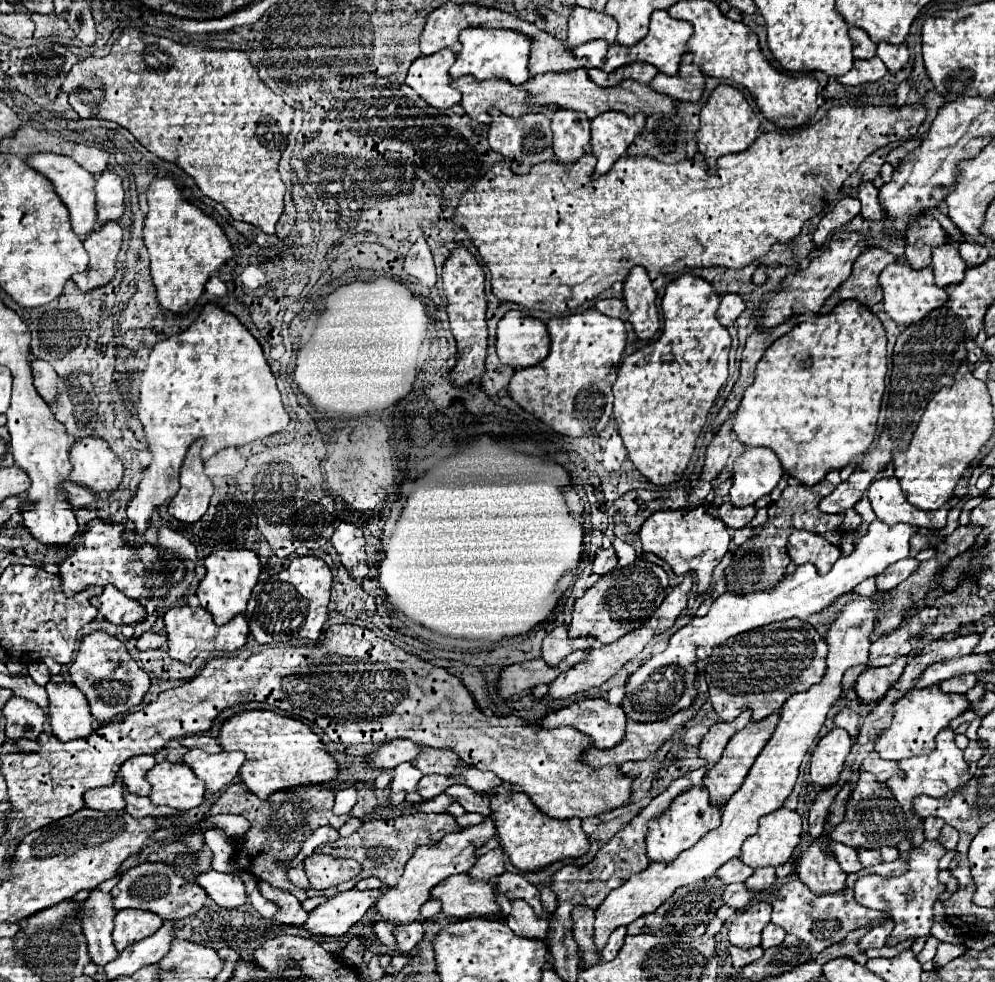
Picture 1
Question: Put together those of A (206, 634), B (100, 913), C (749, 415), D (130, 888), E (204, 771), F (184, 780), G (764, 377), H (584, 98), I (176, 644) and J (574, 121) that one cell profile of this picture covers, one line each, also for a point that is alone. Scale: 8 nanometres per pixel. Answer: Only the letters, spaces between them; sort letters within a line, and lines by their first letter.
A I
B
C G
D
E
F
H
J

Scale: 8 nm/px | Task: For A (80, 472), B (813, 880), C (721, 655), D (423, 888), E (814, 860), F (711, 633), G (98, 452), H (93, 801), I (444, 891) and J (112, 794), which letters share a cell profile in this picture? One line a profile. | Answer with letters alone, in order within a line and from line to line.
A G
B E
C
D
F
H J
I

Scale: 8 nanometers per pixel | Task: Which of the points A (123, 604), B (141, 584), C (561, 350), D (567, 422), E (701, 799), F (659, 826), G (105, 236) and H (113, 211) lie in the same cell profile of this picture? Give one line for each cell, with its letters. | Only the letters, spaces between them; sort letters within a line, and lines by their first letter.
A
B
C D
E F
G
H

